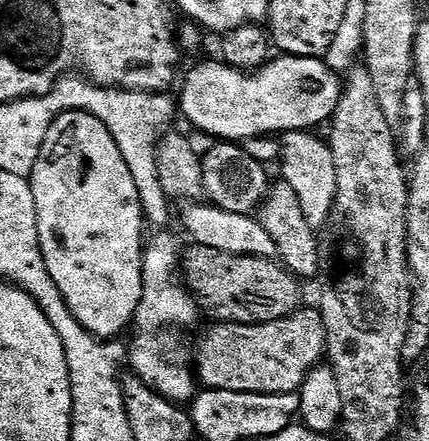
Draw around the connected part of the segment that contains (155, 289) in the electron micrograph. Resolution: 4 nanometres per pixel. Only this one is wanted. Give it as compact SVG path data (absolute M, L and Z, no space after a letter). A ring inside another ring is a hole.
M160 230L144 245L142 298L134 321L136 337L130 340L127 363L131 371L166 399L181 406L193 401L198 393L198 376L190 363L190 348L180 328L192 328L202 316L196 299L182 279L182 243L168 230Z

